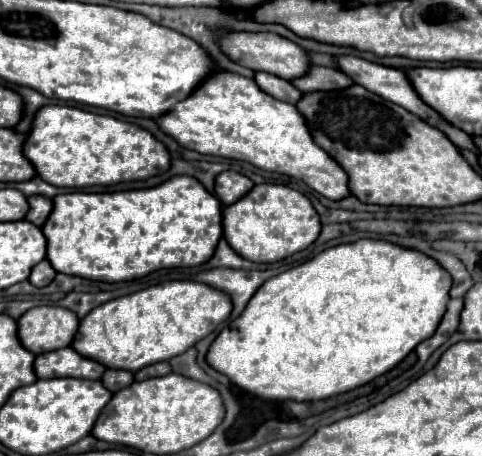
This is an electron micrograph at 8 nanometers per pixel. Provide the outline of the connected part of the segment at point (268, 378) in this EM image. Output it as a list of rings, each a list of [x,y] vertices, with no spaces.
[[[362,238],[362,240],[350,242],[350,244],[338,244],[338,246],[326,248],[324,252],[314,256],[312,260],[308,260],[308,262],[292,268],[292,270],[286,270],[286,272],[270,278],[268,282],[264,282],[264,286],[260,286],[260,290],[252,296],[252,302],[248,302],[244,314],[240,314],[240,318],[232,320],[218,334],[218,338],[212,342],[206,360],[212,368],[226,374],[232,385],[246,390],[250,394],[256,394],[260,398],[266,398],[266,400],[280,398],[280,400],[306,402],[306,400],[330,398],[330,396],[354,390],[362,384],[372,382],[376,376],[386,374],[388,370],[398,366],[422,340],[430,338],[436,332],[436,328],[438,328],[438,324],[446,312],[446,306],[450,302],[450,288],[452,288],[452,276],[434,258],[428,258],[420,250],[410,250],[410,248],[392,244],[388,240],[372,240],[372,238]]]

